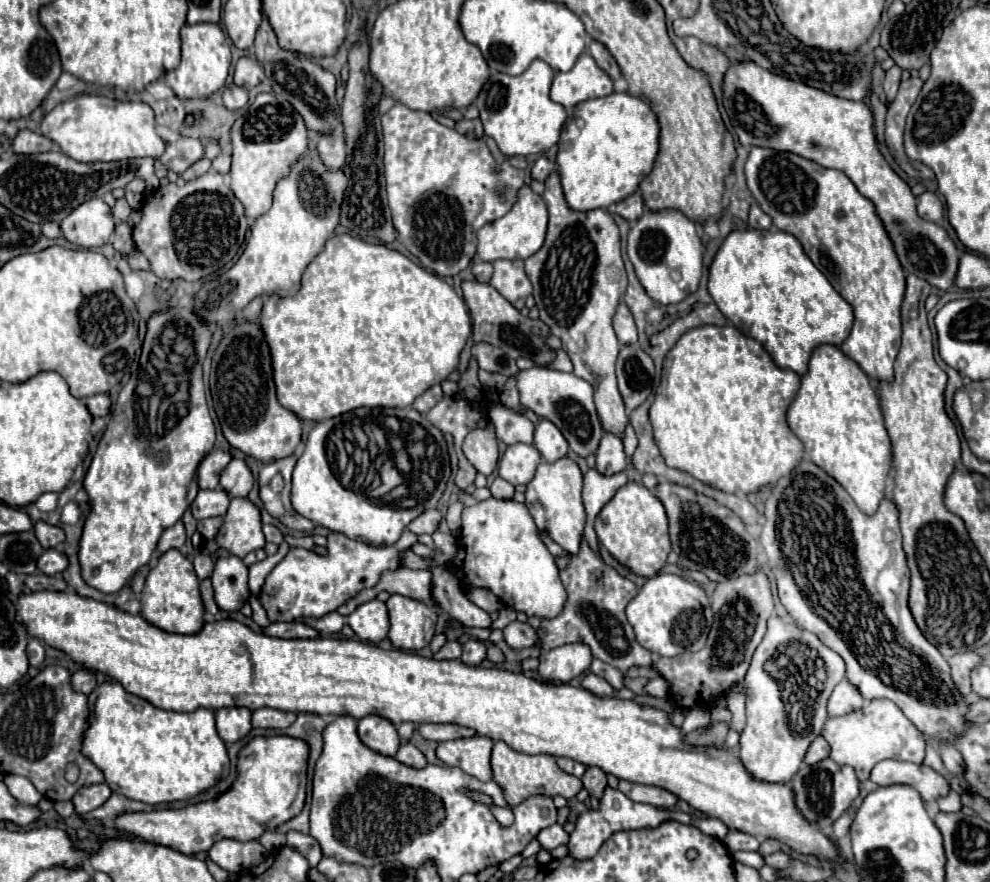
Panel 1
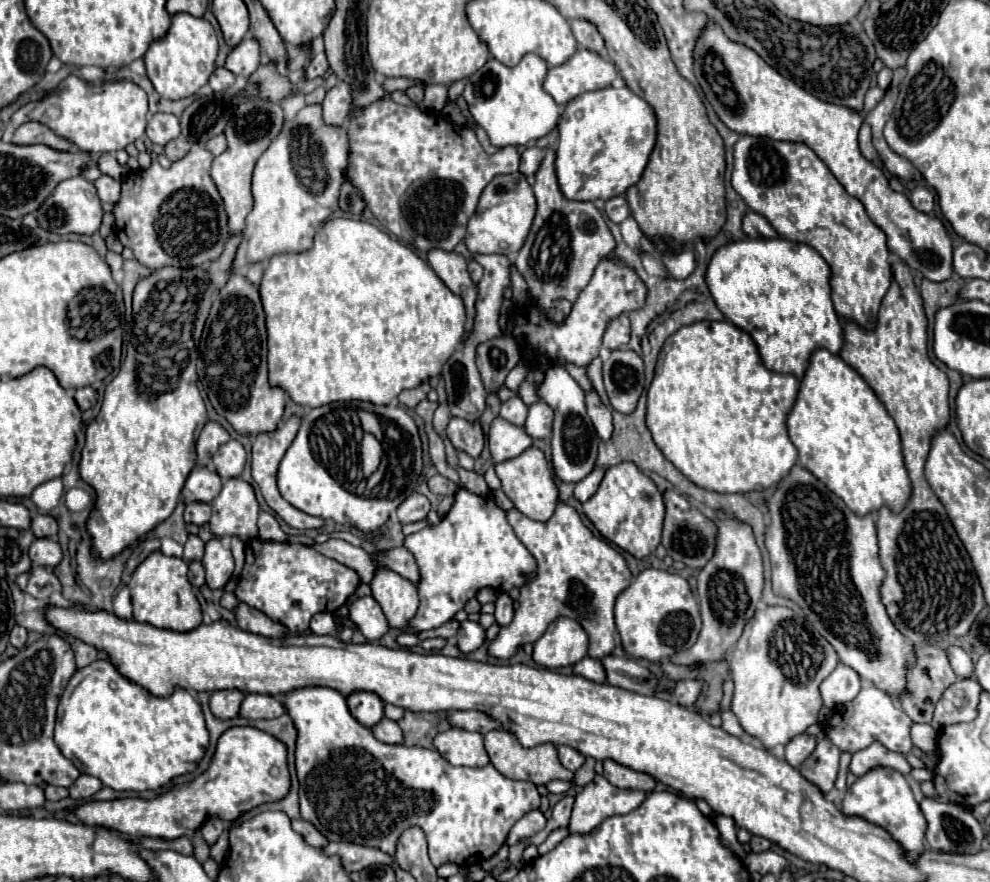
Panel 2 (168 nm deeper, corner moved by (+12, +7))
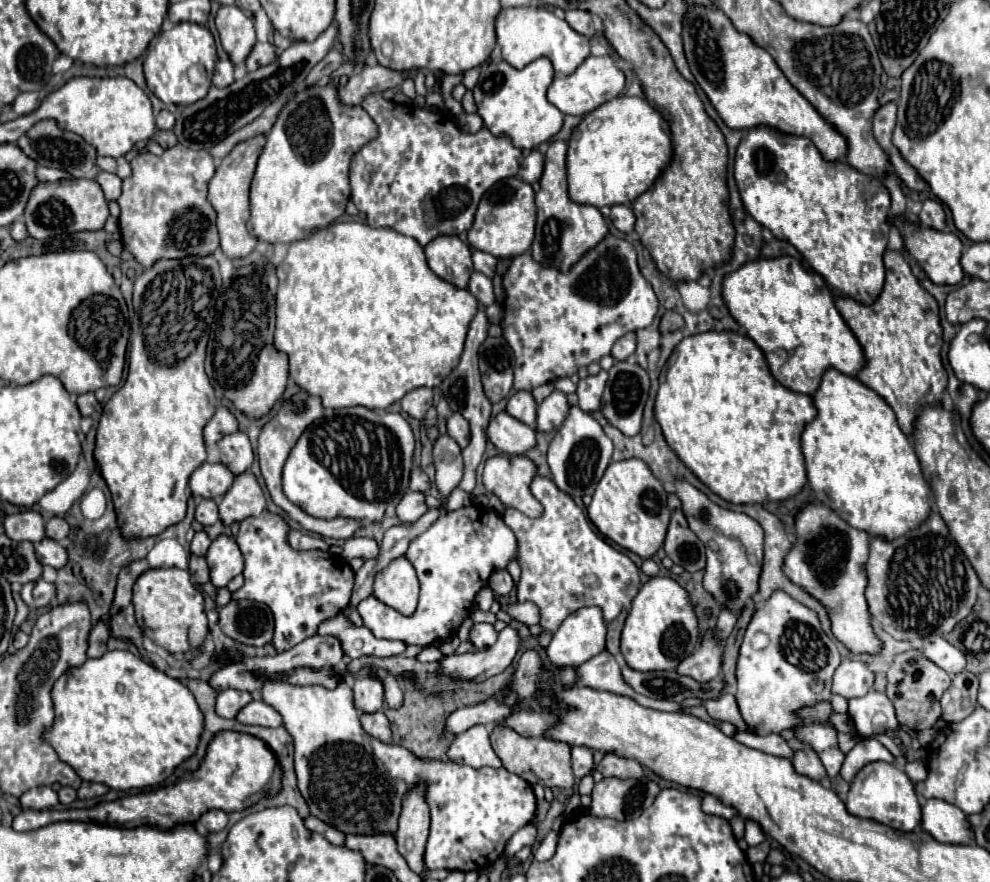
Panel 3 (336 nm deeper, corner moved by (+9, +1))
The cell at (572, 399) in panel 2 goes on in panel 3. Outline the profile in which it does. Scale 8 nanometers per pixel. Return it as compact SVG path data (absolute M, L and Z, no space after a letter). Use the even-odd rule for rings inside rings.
M569 406L565 422L561 424L555 438L549 444L547 462L557 488L569 496L581 498L585 494L595 492L603 472L611 464L611 454L613 454L613 444L603 434L601 424L591 414L583 412L579 406Z

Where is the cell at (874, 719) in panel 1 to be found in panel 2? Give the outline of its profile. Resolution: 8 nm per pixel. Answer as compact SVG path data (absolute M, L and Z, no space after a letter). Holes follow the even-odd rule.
M866 686L850 704L842 706L838 724L832 724L832 720L824 724L824 736L832 744L836 744L840 750L848 750L852 754L856 750L866 748L872 742L882 742L892 752L908 754L912 750L910 726L912 726L912 720L902 712L902 708L896 704L896 700L892 700L892 696L882 692L880 688Z

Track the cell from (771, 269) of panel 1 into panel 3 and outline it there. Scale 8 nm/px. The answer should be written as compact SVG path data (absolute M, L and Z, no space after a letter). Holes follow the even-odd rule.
M779 256L779 258L757 258L745 262L739 270L725 274L723 278L723 300L729 308L729 314L735 318L739 326L745 328L747 336L755 340L755 344L763 350L771 374L785 388L801 394L813 394L821 382L821 376L827 368L835 368L847 376L855 376L863 364L863 350L835 308L833 290L827 282L811 272L799 258Z

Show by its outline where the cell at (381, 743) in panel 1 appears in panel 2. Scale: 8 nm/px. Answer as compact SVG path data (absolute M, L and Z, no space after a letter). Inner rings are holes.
M352 692L348 696L348 708L352 716L366 728L372 728L384 716L384 702L374 692Z

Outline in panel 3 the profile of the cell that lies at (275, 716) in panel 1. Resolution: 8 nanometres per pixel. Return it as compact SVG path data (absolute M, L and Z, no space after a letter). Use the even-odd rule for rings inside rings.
M261 700L249 702L249 704L237 714L237 720L239 720L241 724L259 724L259 726L269 726L269 728L277 728L277 726L283 724L281 714L279 714L273 706L261 702Z

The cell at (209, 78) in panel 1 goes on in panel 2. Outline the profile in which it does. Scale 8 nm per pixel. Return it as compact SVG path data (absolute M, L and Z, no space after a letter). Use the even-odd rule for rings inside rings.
M174 14L168 32L162 38L152 40L144 54L146 74L162 98L168 100L188 98L194 96L208 82L210 74L216 68L214 64L216 54L218 54L218 40L208 20L194 18L190 14Z

